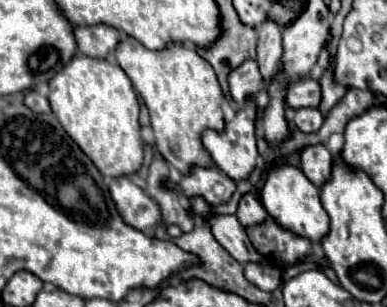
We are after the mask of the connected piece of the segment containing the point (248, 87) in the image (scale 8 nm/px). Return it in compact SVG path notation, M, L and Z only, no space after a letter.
M247 60L243 62L243 66L235 68L229 78L229 96L233 102L243 102L243 98L247 98L247 94L251 94L251 90L255 90L255 86L263 86L263 90L259 92L267 92L267 82L259 82L259 68L255 66L255 60Z

